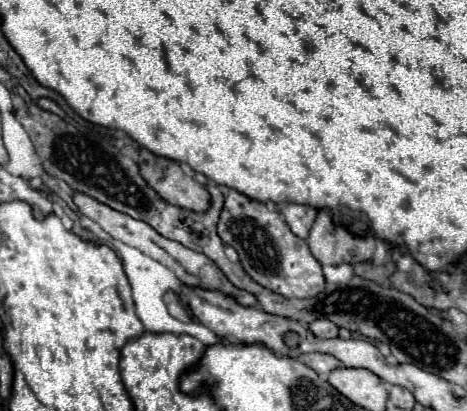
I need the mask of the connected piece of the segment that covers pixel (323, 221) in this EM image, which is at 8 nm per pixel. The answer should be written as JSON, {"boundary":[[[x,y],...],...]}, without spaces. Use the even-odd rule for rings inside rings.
{"boundary":[[[319,208],[307,244],[321,264],[369,262],[375,252],[375,234],[373,230],[367,230],[363,236],[357,236],[349,228],[337,226],[329,210]]]}

